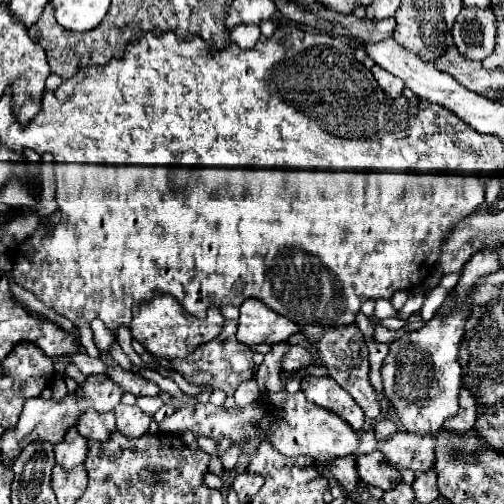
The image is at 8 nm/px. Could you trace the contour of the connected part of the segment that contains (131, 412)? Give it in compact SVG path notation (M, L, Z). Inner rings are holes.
M119 403L113 411L115 411L115 417L117 417L117 429L123 435L139 437L139 435L143 435L149 429L151 417L147 413L143 413L137 405Z

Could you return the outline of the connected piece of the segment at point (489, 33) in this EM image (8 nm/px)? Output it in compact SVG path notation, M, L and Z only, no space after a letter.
M463 7L453 25L453 41L457 51L471 61L483 61L493 53L495 15L491 9Z

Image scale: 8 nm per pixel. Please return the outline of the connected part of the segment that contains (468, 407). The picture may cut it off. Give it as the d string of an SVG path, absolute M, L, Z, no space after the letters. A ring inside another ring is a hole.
M463 387L463 393L459 397L459 403L461 403L461 409L455 417L447 419L445 427L449 427L451 431L467 431L475 425L475 419L477 419L477 407L475 407L475 399L473 395Z

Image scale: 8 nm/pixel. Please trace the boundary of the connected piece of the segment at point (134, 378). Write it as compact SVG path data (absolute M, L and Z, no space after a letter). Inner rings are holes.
M109 353L101 355L101 359L109 363L107 375L109 375L115 383L119 383L119 385L123 387L123 391L129 391L129 393L133 393L133 395L137 395L137 397L141 397L141 395L143 395L143 397L159 397L159 395L161 395L161 389L159 389L157 383L153 383L153 381L149 381L149 379L145 379L145 377L141 377L141 375L135 375L135 373L131 373L131 371L123 371L121 367L117 367L117 365L111 361Z

